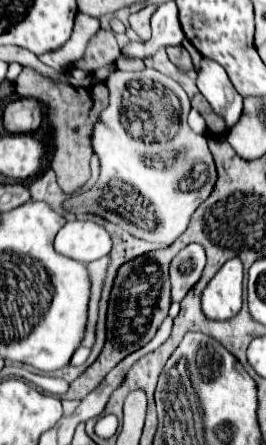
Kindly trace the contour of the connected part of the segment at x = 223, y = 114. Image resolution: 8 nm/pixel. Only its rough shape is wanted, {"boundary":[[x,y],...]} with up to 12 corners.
{"boundary":[[206,58],[198,90],[226,122],[218,138],[238,124],[244,108],[226,70]]}

